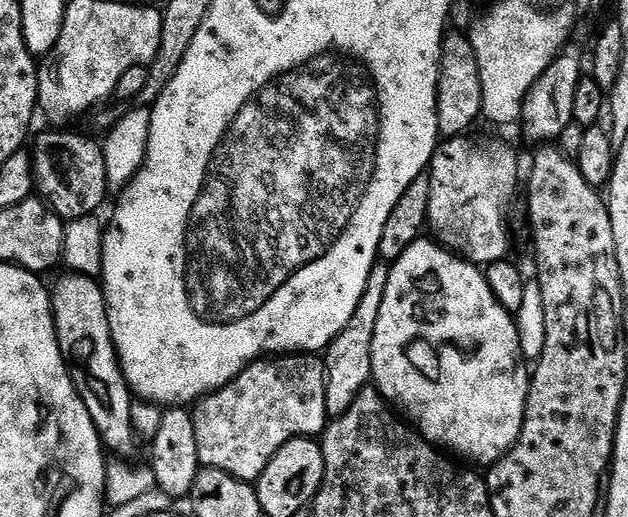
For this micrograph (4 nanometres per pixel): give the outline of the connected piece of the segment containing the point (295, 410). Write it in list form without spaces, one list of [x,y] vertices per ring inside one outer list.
[[[298,352],[250,362],[222,390],[200,399],[195,409],[191,415],[200,465],[214,470],[225,470],[239,480],[256,483],[263,468],[271,464],[275,452],[279,452],[283,444],[293,438],[313,438],[324,431],[330,417],[325,391],[325,359],[313,352]]]

